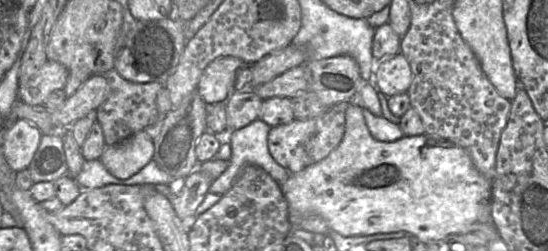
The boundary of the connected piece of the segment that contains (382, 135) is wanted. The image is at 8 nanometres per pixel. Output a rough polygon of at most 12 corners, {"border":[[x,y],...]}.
{"border":[[377,92],[382,116],[363,109],[372,137],[394,142],[404,136],[400,118],[387,104],[388,97]]}

